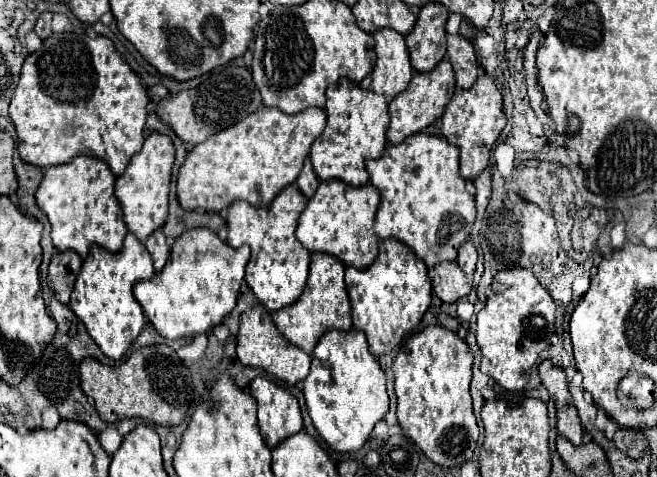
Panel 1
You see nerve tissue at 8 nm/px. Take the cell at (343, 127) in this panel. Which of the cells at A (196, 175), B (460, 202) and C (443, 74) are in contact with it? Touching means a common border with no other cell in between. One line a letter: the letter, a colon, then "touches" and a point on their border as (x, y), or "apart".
A: touches (321, 132)
B: touches (381, 154)
C: touches (389, 121)

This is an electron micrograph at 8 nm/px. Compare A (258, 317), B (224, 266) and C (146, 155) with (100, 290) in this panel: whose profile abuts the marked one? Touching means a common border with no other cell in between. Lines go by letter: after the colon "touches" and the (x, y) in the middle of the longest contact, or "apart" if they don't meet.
A: apart
B: touches (136, 298)
C: touches (136, 237)

